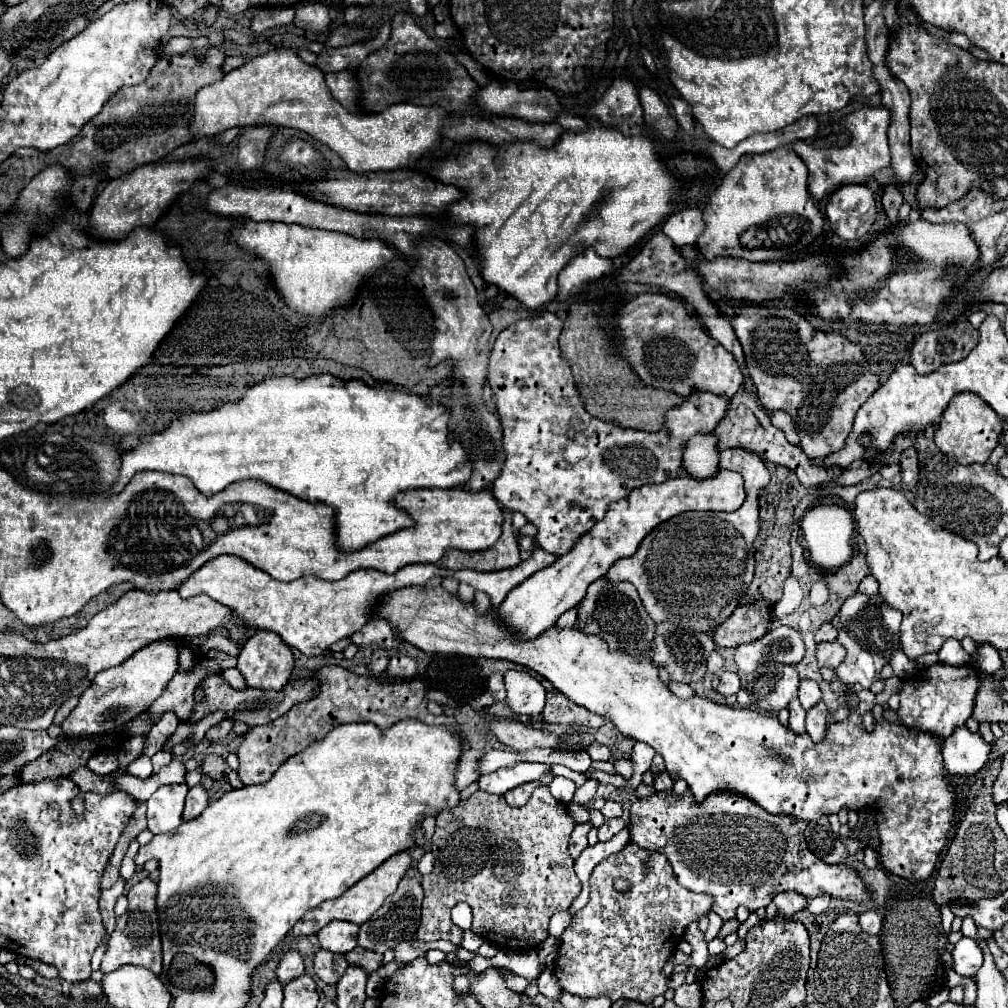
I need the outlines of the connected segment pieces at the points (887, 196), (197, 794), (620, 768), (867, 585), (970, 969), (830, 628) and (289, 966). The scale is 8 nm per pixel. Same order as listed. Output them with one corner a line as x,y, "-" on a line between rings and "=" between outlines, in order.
890,185
890,187
884,189
882,205
884,205
884,211
886,211
890,223
892,223
892,225
898,223
898,221
900,221
900,219
898,219
898,209
900,209
900,205
902,205
902,193
898,191
898,187
=
202,785
190,787
188,797
186,797
186,807
184,807
184,821
196,819
204,809
208,807
208,791
=
616,759
614,761
614,769
616,773
620,773
624,779
630,779
632,777
632,759
=
866,575
866,577
862,579
860,587
858,587
858,593
864,593
864,595
868,595
868,597
876,595
876,593
878,593
878,581
874,581
874,577
=
962,937
954,945
952,957
954,957
954,971
964,975
964,977
974,977
976,971
984,963
984,955
982,955
982,949
980,949
978,941
970,939
970,937
=
824,623
816,633
816,643
832,642
838,635
837,629
831,623
=
288,951
288,953
284,953
284,957
280,959
280,963
278,963
278,981
284,985
284,983
288,983
288,981
292,981
294,977
300,977
300,975
304,975
304,963
302,963
302,957
300,957
300,953
298,951

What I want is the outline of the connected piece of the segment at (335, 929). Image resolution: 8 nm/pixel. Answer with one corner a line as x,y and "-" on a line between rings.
332,921
318,933
318,943
326,951
344,955
358,945
358,925
346,921

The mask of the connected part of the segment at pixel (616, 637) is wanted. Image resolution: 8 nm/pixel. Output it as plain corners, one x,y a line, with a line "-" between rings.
598,579
588,587
586,597
578,603
576,629
582,629
582,633
586,635
612,637
612,639
604,639
612,651
620,649
620,651
628,651
632,657
638,657
652,651
656,625
646,613
636,589
630,583
614,585
606,579

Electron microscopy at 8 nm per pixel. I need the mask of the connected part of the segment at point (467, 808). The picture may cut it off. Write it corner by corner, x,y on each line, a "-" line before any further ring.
538,787
534,791
534,795
530,797
530,801
524,805
524,807
508,807
504,797
502,795
488,795
488,793
482,793
482,791
476,791
470,799
466,801
460,801
456,809
452,811
442,811
438,817
436,817
436,831
434,831
434,837
432,837
432,853
436,857
434,861
434,871
424,875
422,877
422,887
424,887
424,905
422,905
422,919
420,919
420,929
418,929
418,939
420,941
436,941
436,939
446,939
454,945
460,945
462,943
462,937
464,937
464,931
460,927
456,927
450,919
450,909
460,903
460,901
466,901
470,907
472,907
472,915
474,915
474,921
472,921
472,931
488,941
500,941
496,943
500,949
534,949
538,947
546,937
548,937
548,921
554,913
558,911
564,911
570,907
570,903
574,901
574,897
582,891
582,883
580,879
576,877
574,873
574,859
570,857
568,853
568,841
570,841
570,833
574,831
576,823
572,821
572,817
566,813
566,807
562,803
558,803
548,787

